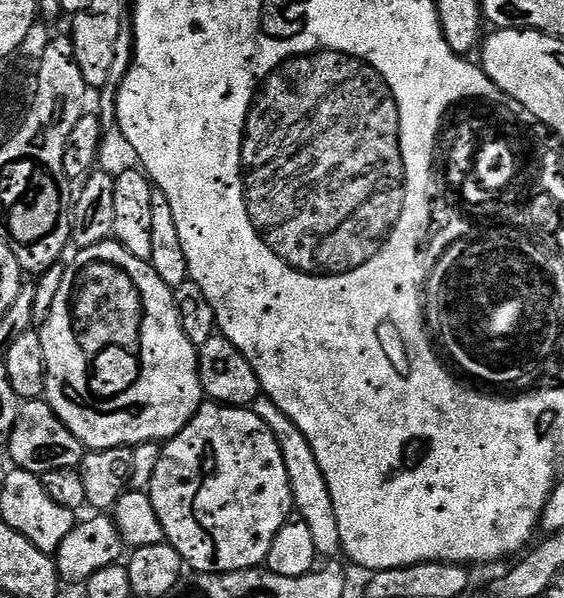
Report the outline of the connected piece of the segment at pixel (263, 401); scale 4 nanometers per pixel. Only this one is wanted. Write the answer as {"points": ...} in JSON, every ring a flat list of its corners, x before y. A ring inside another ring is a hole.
{"points":[[262,395,255,398,251,408,255,415,259,415,259,419,263,419,263,423,267,423,267,427,279,443,279,451,287,467,287,479,291,483,296,516,301,517,303,523,307,523,307,527,311,527,318,558,336,558,333,556,341,553,341,540,339,523,335,519,335,503,331,503,331,491,327,491,327,479,323,479,323,471,319,471,319,462,315,460,315,451,311,451,311,443,307,443,303,431,299,431,299,427,295,427,295,423,291,423,291,419,283,415,283,411,279,411,279,407,270,397]]}

